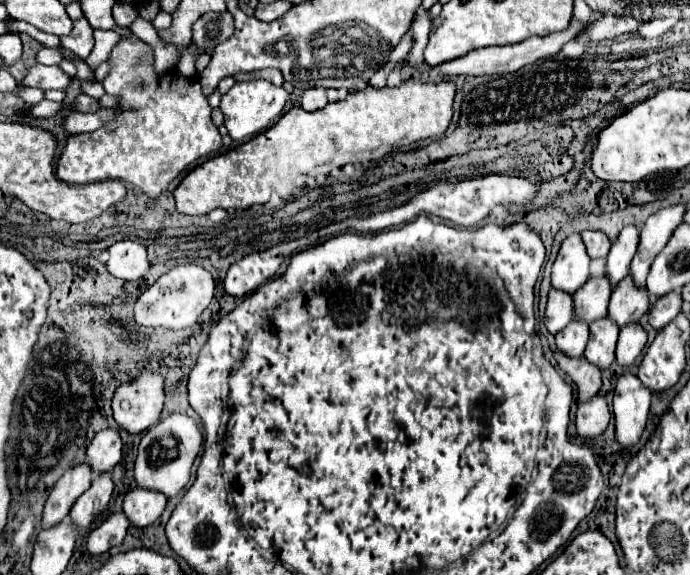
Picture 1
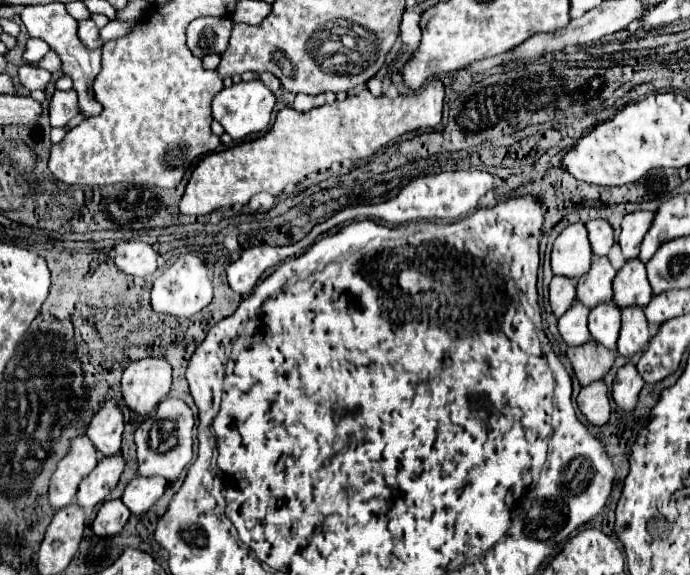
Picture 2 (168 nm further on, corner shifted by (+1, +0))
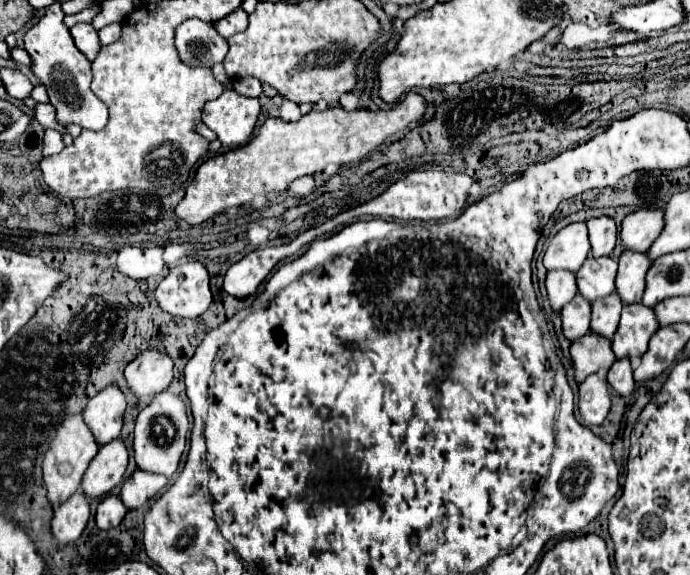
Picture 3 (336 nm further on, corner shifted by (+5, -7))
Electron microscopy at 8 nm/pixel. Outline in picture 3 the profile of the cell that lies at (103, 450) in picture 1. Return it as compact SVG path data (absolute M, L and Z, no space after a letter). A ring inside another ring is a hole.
M116 385L102 389L96 397L90 399L88 407L84 409L84 419L86 425L90 425L90 431L100 447L120 437L124 409L126 399Z

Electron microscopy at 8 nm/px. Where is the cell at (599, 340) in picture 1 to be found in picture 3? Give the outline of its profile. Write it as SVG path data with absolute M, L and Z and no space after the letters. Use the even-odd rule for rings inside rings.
M616 293L608 295L606 299L594 301L590 331L596 335L602 335L604 339L612 339L620 321L620 311L622 311L622 301Z

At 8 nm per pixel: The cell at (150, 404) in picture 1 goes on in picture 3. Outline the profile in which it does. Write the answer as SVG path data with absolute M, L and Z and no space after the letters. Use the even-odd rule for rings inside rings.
M144 351L128 363L126 385L138 401L162 393L172 381L172 359L160 351Z

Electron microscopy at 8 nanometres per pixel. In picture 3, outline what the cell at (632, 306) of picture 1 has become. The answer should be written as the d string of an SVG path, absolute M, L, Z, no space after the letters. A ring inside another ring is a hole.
M624 251L620 255L620 269L616 275L616 293L622 303L638 303L644 295L644 277L652 261L646 253Z

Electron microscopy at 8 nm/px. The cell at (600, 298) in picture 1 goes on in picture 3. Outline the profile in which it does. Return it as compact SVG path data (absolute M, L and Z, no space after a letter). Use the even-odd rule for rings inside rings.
M588 257L580 271L576 273L578 293L586 301L596 301L606 297L614 291L614 277L616 277L618 263L610 257Z

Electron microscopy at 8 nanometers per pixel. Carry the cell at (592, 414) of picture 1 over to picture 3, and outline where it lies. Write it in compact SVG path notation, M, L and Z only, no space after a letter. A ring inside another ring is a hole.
M594 373L580 383L578 411L586 425L600 425L610 411L610 393L604 373Z

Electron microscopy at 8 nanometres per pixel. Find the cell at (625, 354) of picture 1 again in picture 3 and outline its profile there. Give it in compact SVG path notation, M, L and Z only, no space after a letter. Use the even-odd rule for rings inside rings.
M642 303L624 305L622 319L612 339L612 351L618 359L624 357L640 357L648 349L650 337L658 331L658 321L650 307Z

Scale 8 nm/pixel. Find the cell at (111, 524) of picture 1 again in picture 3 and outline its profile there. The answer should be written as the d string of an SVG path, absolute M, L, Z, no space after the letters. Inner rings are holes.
M114 495L104 497L96 509L96 527L100 531L110 531L110 529L118 527L120 521L124 519L126 511L128 509L122 505L122 501L118 497L114 497Z

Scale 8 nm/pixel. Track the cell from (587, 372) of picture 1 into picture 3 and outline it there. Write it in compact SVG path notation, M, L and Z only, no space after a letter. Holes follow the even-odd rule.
M588 333L582 339L574 341L570 347L570 357L578 383L582 383L592 373L608 371L608 367L616 361L610 349L610 341L594 333Z

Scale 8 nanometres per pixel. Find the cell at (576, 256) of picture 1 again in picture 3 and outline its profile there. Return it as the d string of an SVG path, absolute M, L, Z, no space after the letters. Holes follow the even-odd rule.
M572 223L560 229L550 241L544 255L544 267L548 271L564 269L576 273L586 261L588 253L590 253L590 243L588 243L586 223Z

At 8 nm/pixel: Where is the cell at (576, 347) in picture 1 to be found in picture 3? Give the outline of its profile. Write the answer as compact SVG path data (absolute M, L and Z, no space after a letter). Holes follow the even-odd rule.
M576 295L564 309L560 311L562 333L568 341L578 341L590 331L590 303Z

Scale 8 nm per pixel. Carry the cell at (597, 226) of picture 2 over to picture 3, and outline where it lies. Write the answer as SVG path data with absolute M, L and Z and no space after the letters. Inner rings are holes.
M610 217L590 219L590 221L588 221L588 231L590 231L592 255L594 255L594 257L610 255L612 249L614 249L614 245L616 245L616 237L618 237L616 223L614 223Z

